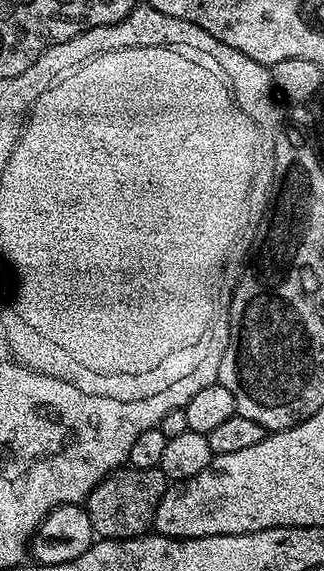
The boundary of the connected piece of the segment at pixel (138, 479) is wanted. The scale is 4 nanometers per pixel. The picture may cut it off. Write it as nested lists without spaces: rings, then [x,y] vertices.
[[[129,465],[101,479],[84,501],[92,529],[98,539],[137,539],[153,528],[158,506],[168,490],[168,480],[161,467],[136,469]]]

